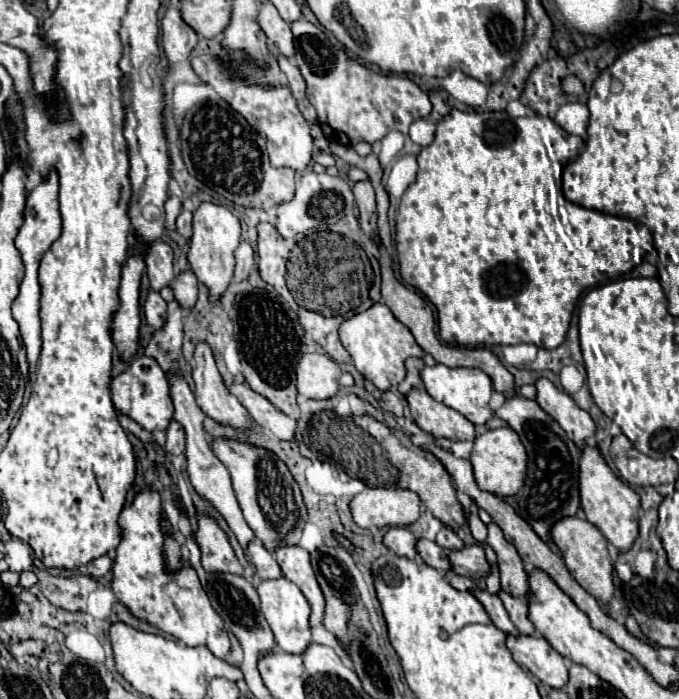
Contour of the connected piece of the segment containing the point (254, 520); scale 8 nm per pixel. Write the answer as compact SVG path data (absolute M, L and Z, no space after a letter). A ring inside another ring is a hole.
M214 438L212 450L230 472L236 498L256 538L262 540L268 550L274 550L280 544L298 544L308 514L300 496L300 488L288 466L274 452L240 440Z

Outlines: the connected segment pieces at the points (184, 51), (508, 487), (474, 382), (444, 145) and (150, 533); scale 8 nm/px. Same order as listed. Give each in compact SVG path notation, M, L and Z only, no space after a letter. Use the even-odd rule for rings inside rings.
M168 8L162 18L162 46L168 62L182 62L190 56L198 42L198 34L182 20L180 8Z
M498 428L498 430L488 430L488 432L480 434L474 440L470 462L472 462L474 478L476 478L476 484L480 490L506 498L506 496L514 496L524 484L526 450L524 450L518 434L512 428Z
M436 364L436 366L426 366L420 376L426 386L426 392L434 400L454 408L456 412L466 416L472 424L484 426L488 420L494 418L494 412L488 406L490 396L492 396L492 380L482 370L478 370L478 368L448 368L444 364ZM458 370L466 370L466 372L458 372Z
M450 110L450 114L436 124L436 138L434 138L434 142L430 146L422 148L422 152L418 154L418 164L420 164L418 178L404 192L402 202L400 202L400 208L398 208L398 216L396 216L396 250L398 250L398 262L400 262L400 276L410 286L418 288L424 296L428 296L428 300L436 306L436 310L438 310L438 332L440 332L440 338L446 344L452 344L452 346L456 346L456 344L458 346L492 346L492 344L502 344L504 346L504 344L520 344L520 342L526 342L526 344L534 344L538 348L558 348L564 342L564 338L566 338L566 332L568 332L568 326L570 326L570 318L572 318L572 310L574 310L580 294L586 288L592 288L592 286L598 286L598 284L608 284L608 282L612 282L616 278L626 276L630 270L636 270L636 266L644 261L643 259L646 254L654 251L652 234L643 224L630 222L628 218L618 218L618 216L602 214L602 212L596 212L596 210L586 210L586 208L582 208L578 204L572 204L572 202L566 199L561 188L562 170L565 163L579 156L582 147L583 140L580 137L567 134L551 118L537 114L535 116L512 118L506 112L462 112L462 110Z
M152 488L138 492L134 500L122 508L118 518L122 540L112 564L112 592L134 618L172 634L188 646L206 646L214 656L226 658L230 652L230 640L226 636L224 622L214 612L206 592L202 590L196 570L188 562L174 572L166 568L164 542L168 532L162 530L164 516L160 494Z

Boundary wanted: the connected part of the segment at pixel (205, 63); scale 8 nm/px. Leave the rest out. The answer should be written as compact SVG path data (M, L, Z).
M196 56L192 58L192 66L200 80L210 84L220 98L224 98L236 112L240 112L248 124L260 134L266 136L270 164L274 168L292 168L296 172L304 172L310 166L314 142L310 136L310 124L300 114L296 100L292 98L292 92L286 86L254 86L246 84L242 80L232 80L228 72L222 70L220 62L214 56Z

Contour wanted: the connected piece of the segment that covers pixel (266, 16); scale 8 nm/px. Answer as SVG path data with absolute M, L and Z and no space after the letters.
M266 2L260 6L260 16L258 24L264 30L266 38L278 48L278 52L286 58L294 56L294 36L290 26L280 18L278 10L274 8L272 2Z

